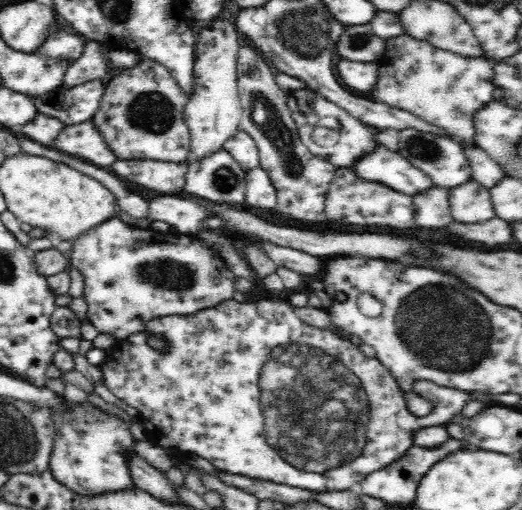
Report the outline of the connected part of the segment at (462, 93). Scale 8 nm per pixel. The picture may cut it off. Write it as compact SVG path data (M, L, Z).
M408 34L386 39L385 43L386 65L380 67L376 89L372 89L370 95L376 101L410 111L430 125L441 127L447 135L472 141L474 145L474 113L490 101L495 101L492 93L496 62L486 57L467 58L414 39Z

